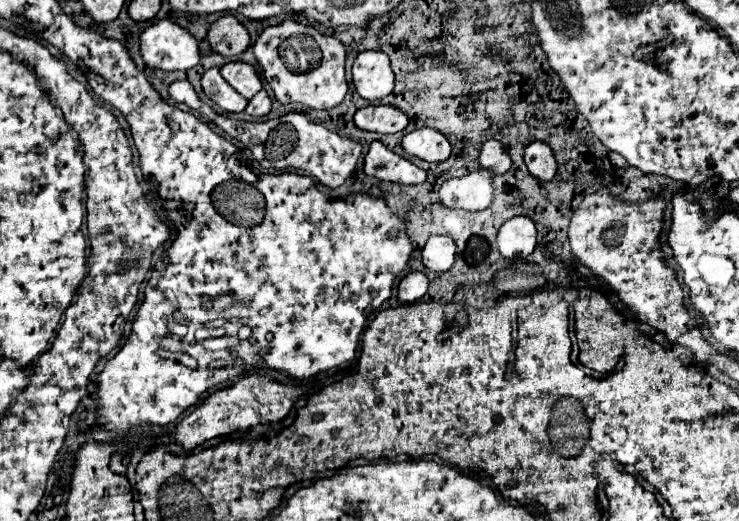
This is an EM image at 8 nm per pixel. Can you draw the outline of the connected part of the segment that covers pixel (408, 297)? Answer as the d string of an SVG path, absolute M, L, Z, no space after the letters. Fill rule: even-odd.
M409 272L399 282L399 300L411 304L411 302L423 298L427 288L429 288L429 278L423 272Z

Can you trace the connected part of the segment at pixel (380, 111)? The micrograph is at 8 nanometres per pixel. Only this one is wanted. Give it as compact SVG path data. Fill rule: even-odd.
M387 104L387 106L365 106L355 112L355 124L361 130L369 132L381 132L381 134L391 134L391 132L401 132L407 128L409 118L405 112L399 108Z

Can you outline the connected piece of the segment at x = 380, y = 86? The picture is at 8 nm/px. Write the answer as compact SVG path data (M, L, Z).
M361 52L353 62L353 84L357 92L369 100L379 102L393 92L393 70L389 56L383 52Z

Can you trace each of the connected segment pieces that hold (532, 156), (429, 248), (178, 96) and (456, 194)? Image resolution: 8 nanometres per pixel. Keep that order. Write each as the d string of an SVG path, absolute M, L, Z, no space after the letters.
M531 142L525 148L525 164L527 164L529 172L543 182L551 180L557 172L557 162L555 162L553 150L545 142Z
M431 236L423 248L423 264L433 272L447 272L455 262L455 242L451 236Z
M177 80L169 86L169 94L175 102L181 102L181 104L187 104L189 108L193 110L199 110L201 108L201 100L199 96L195 94L193 86L187 82L187 80Z
M475 170L463 178L447 180L441 190L441 202L447 208L485 210L493 202L493 174L489 170Z

